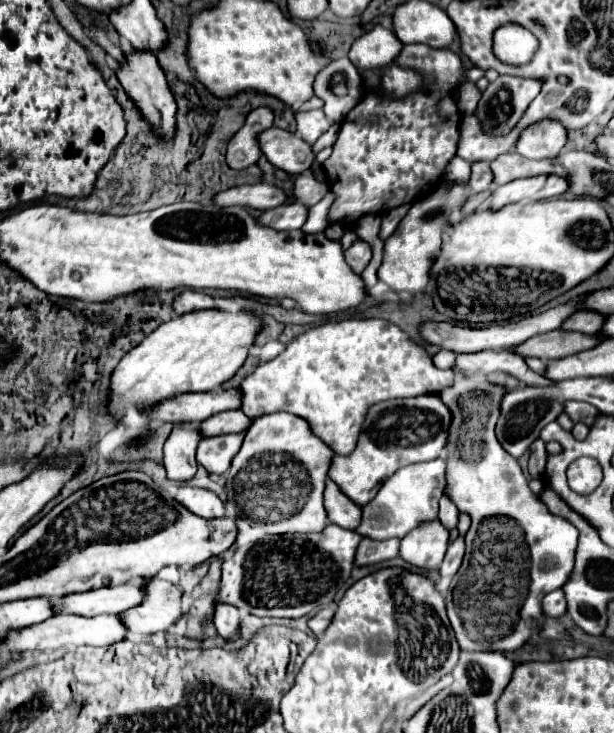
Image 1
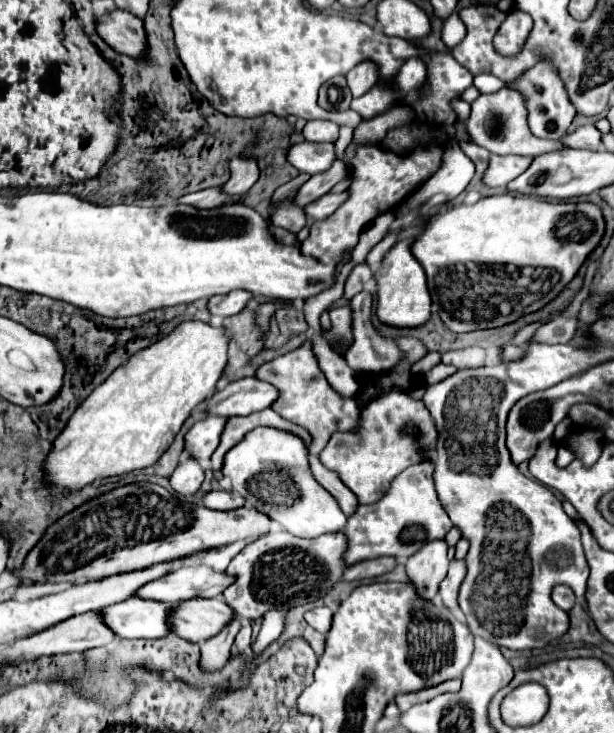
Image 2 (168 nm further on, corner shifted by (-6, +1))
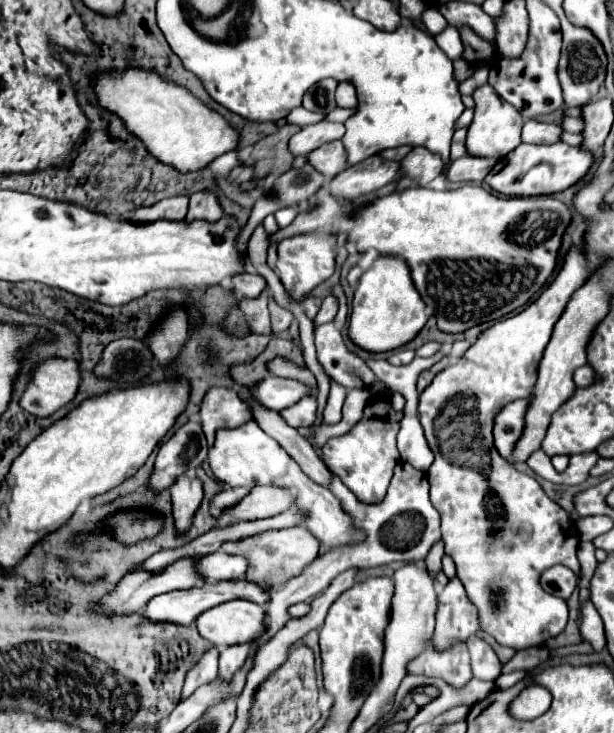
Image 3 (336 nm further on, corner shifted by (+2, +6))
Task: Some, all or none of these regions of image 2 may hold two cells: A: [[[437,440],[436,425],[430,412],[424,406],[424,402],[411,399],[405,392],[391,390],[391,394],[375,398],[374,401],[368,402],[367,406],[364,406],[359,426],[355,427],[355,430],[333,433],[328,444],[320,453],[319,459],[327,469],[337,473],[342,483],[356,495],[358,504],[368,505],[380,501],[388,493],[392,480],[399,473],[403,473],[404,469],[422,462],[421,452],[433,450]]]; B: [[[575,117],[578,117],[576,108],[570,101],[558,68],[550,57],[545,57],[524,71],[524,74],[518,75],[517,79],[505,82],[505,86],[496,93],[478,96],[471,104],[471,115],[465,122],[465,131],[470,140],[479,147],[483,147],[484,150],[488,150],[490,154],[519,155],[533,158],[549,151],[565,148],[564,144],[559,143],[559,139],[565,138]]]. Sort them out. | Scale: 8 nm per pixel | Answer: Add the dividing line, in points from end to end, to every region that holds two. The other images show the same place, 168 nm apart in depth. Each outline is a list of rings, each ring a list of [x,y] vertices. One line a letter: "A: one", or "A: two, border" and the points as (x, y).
A: one
B: two, border (505, 86), (517, 90), (522, 96), (529, 129), (539, 138), (550, 138), (558, 142)

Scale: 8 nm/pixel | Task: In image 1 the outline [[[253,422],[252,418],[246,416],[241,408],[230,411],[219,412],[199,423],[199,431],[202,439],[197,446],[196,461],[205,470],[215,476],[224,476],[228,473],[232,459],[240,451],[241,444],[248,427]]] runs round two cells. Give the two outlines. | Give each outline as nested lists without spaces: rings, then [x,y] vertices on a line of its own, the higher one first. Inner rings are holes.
[[[241,408],[219,412],[199,423],[199,431],[203,436],[220,436],[235,433],[246,433],[253,422]]]
[[[244,435],[203,436],[197,446],[197,463],[212,475],[224,476],[232,465],[232,459],[240,451]]]

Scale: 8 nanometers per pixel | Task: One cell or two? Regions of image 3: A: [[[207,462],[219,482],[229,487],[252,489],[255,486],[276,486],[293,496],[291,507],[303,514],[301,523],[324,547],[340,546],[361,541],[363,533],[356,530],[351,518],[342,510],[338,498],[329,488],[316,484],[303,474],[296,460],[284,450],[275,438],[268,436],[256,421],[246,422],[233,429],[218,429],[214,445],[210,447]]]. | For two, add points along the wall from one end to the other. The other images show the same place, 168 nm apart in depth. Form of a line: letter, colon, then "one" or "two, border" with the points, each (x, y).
A: one

